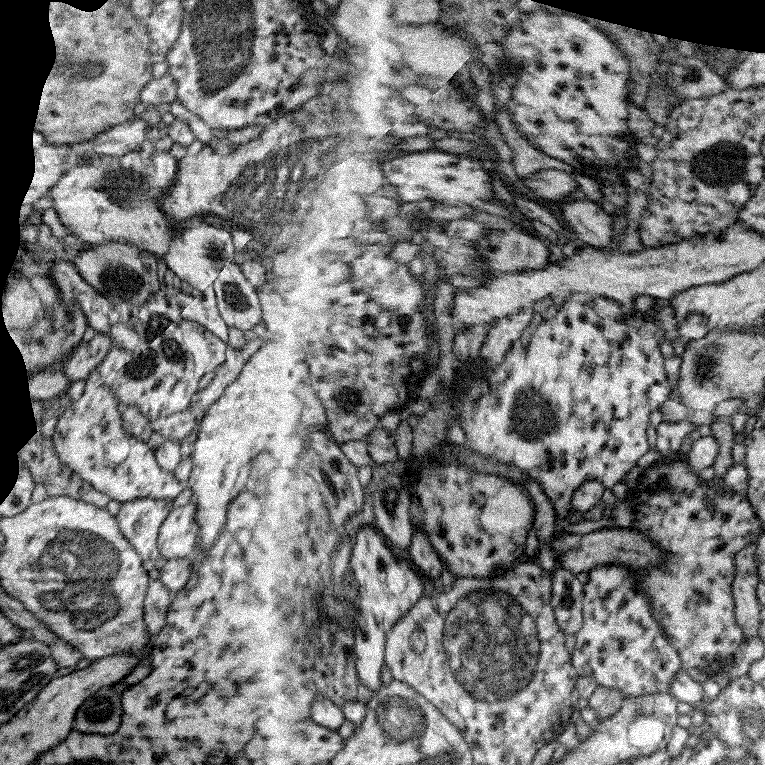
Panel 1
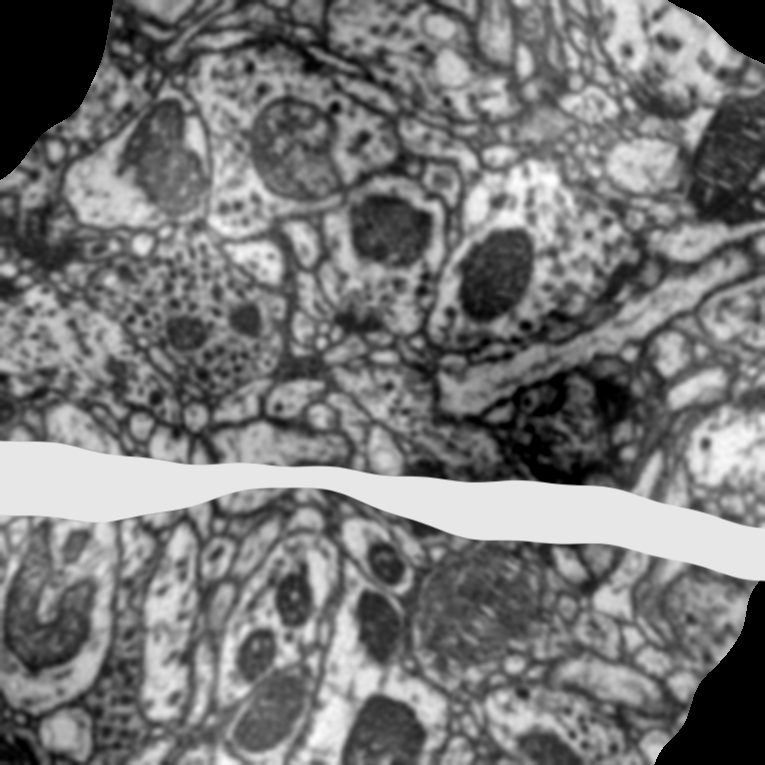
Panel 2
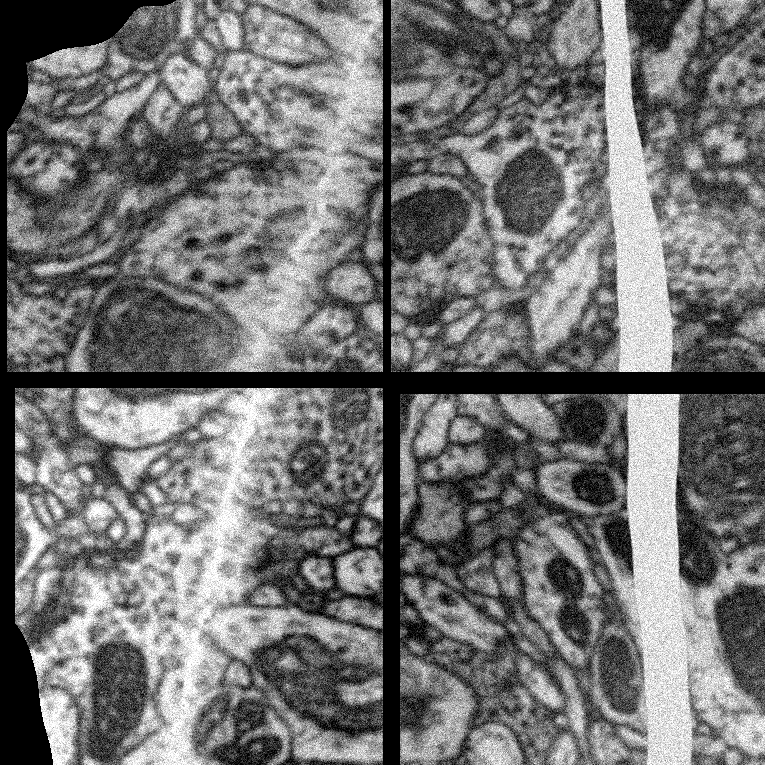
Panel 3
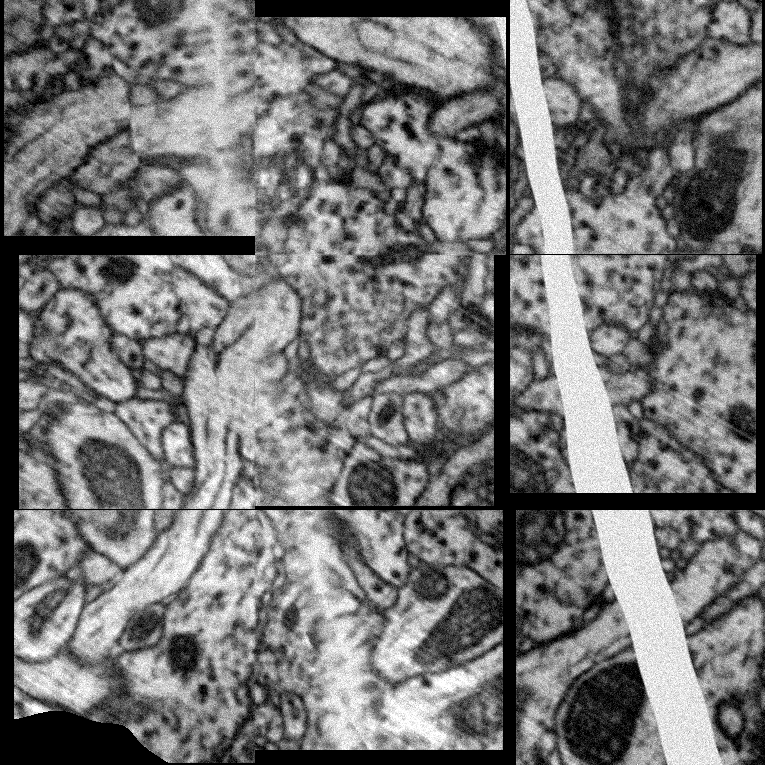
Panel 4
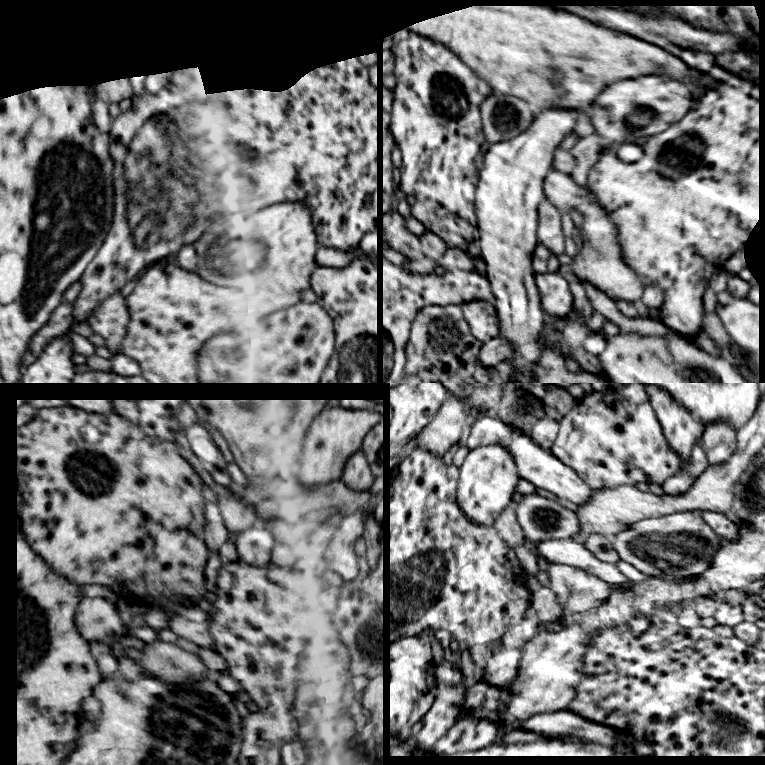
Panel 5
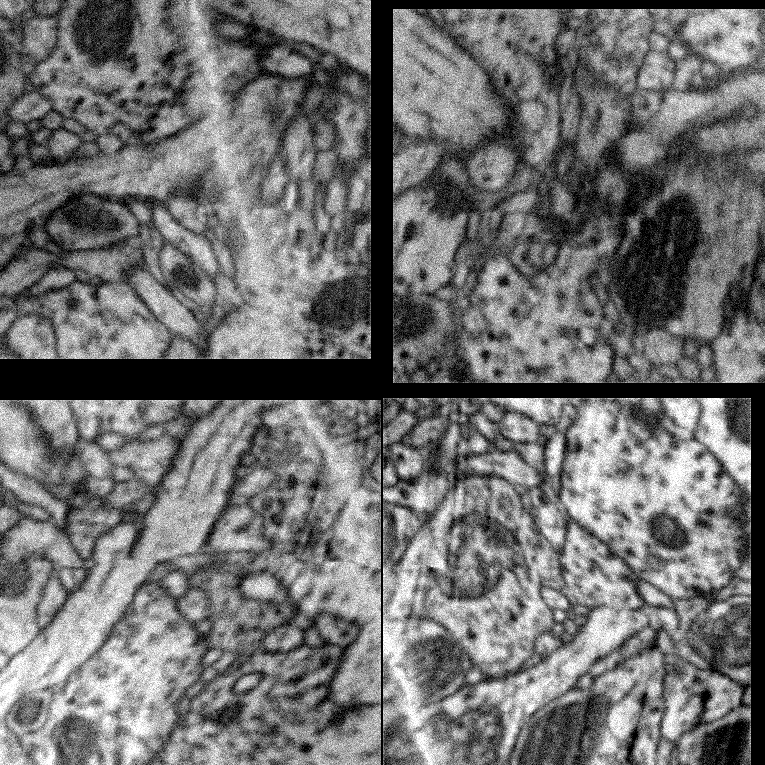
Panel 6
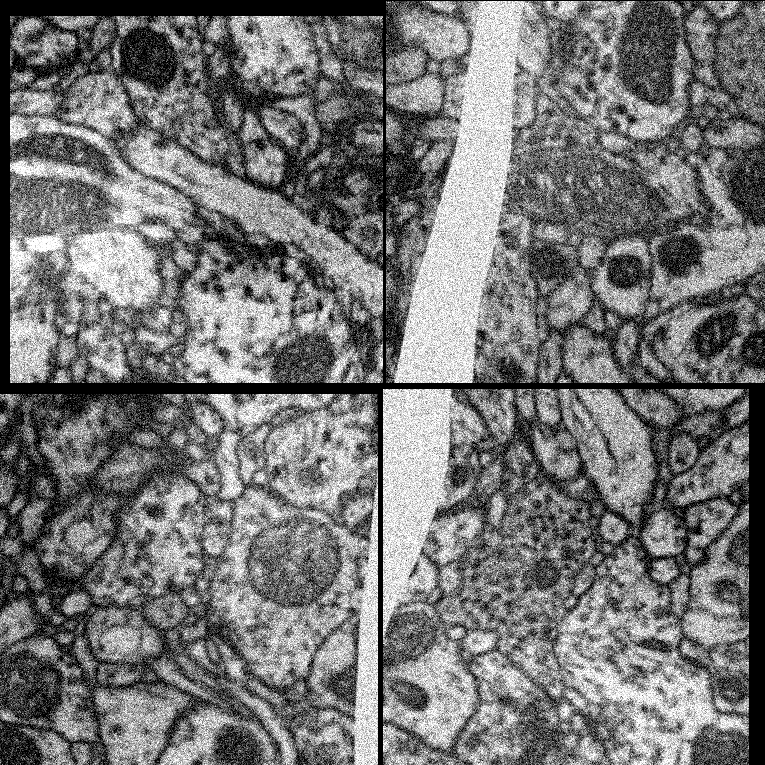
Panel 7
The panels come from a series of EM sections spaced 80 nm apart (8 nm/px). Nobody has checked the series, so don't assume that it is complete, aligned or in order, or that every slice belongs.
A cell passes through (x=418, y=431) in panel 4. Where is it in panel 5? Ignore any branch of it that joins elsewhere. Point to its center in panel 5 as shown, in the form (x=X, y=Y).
(x=356, y=472)

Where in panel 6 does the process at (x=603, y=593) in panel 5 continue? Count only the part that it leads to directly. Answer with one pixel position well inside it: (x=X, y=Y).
(x=186, y=212)

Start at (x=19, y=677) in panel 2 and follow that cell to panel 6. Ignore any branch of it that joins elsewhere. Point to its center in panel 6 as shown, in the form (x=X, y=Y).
(x=10, y=575)

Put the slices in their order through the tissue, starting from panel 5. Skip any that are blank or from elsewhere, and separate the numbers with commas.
5, 6, 4, 1, 7, 2, 3

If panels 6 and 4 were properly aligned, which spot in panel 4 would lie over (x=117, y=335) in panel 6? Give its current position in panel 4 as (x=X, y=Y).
(x=164, y=291)

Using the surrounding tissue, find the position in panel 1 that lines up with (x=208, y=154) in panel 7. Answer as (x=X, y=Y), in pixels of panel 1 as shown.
(x=652, y=241)

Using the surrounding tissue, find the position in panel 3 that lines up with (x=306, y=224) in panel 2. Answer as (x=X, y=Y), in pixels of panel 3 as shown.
(x=358, y=265)

